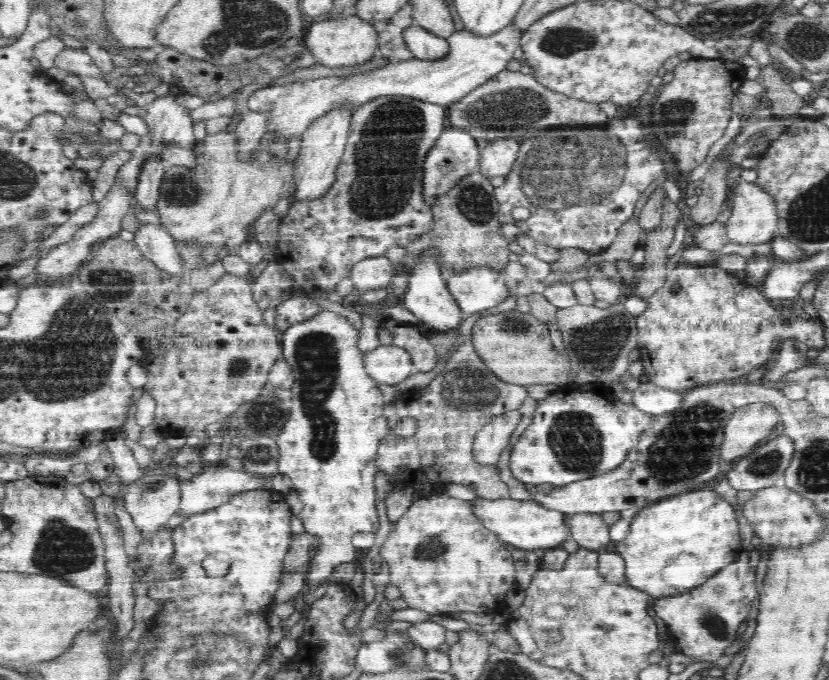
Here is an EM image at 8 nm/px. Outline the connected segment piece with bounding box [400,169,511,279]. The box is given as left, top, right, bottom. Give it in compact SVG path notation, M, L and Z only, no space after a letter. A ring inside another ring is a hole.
M479 169L464 176L444 196L436 198L436 204L432 209L434 220L432 231L405 247L406 255L400 264L413 266L422 252L430 247L440 251L436 261L440 263L442 267L440 273L445 279L476 266L502 270L509 263L508 255L511 252L508 250L508 241L500 232L499 204L495 197L495 188L492 187L490 178Z

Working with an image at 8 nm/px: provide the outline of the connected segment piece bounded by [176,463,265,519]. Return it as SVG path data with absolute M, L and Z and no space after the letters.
M222 463L206 465L202 474L194 475L189 481L180 481L180 508L176 513L181 513L185 519L193 514L212 510L220 504L228 502L235 494L264 489L264 477L264 475L254 474L246 470L233 470Z

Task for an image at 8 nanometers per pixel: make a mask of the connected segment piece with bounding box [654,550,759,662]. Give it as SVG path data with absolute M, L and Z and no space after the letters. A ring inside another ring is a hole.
M742 550L736 562L716 572L714 578L700 584L696 590L656 598L654 610L667 625L670 638L678 651L700 662L714 662L736 640L738 626L744 622L754 600L759 596L756 588L756 571L750 567L748 552ZM672 632L672 634L670 634Z

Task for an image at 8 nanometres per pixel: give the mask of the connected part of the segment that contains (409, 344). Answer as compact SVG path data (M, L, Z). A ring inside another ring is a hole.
M387 318L383 327L390 330L392 345L405 349L412 357L414 372L430 372L438 362L436 352L440 346L436 341L430 340L419 331L409 329L406 324Z

